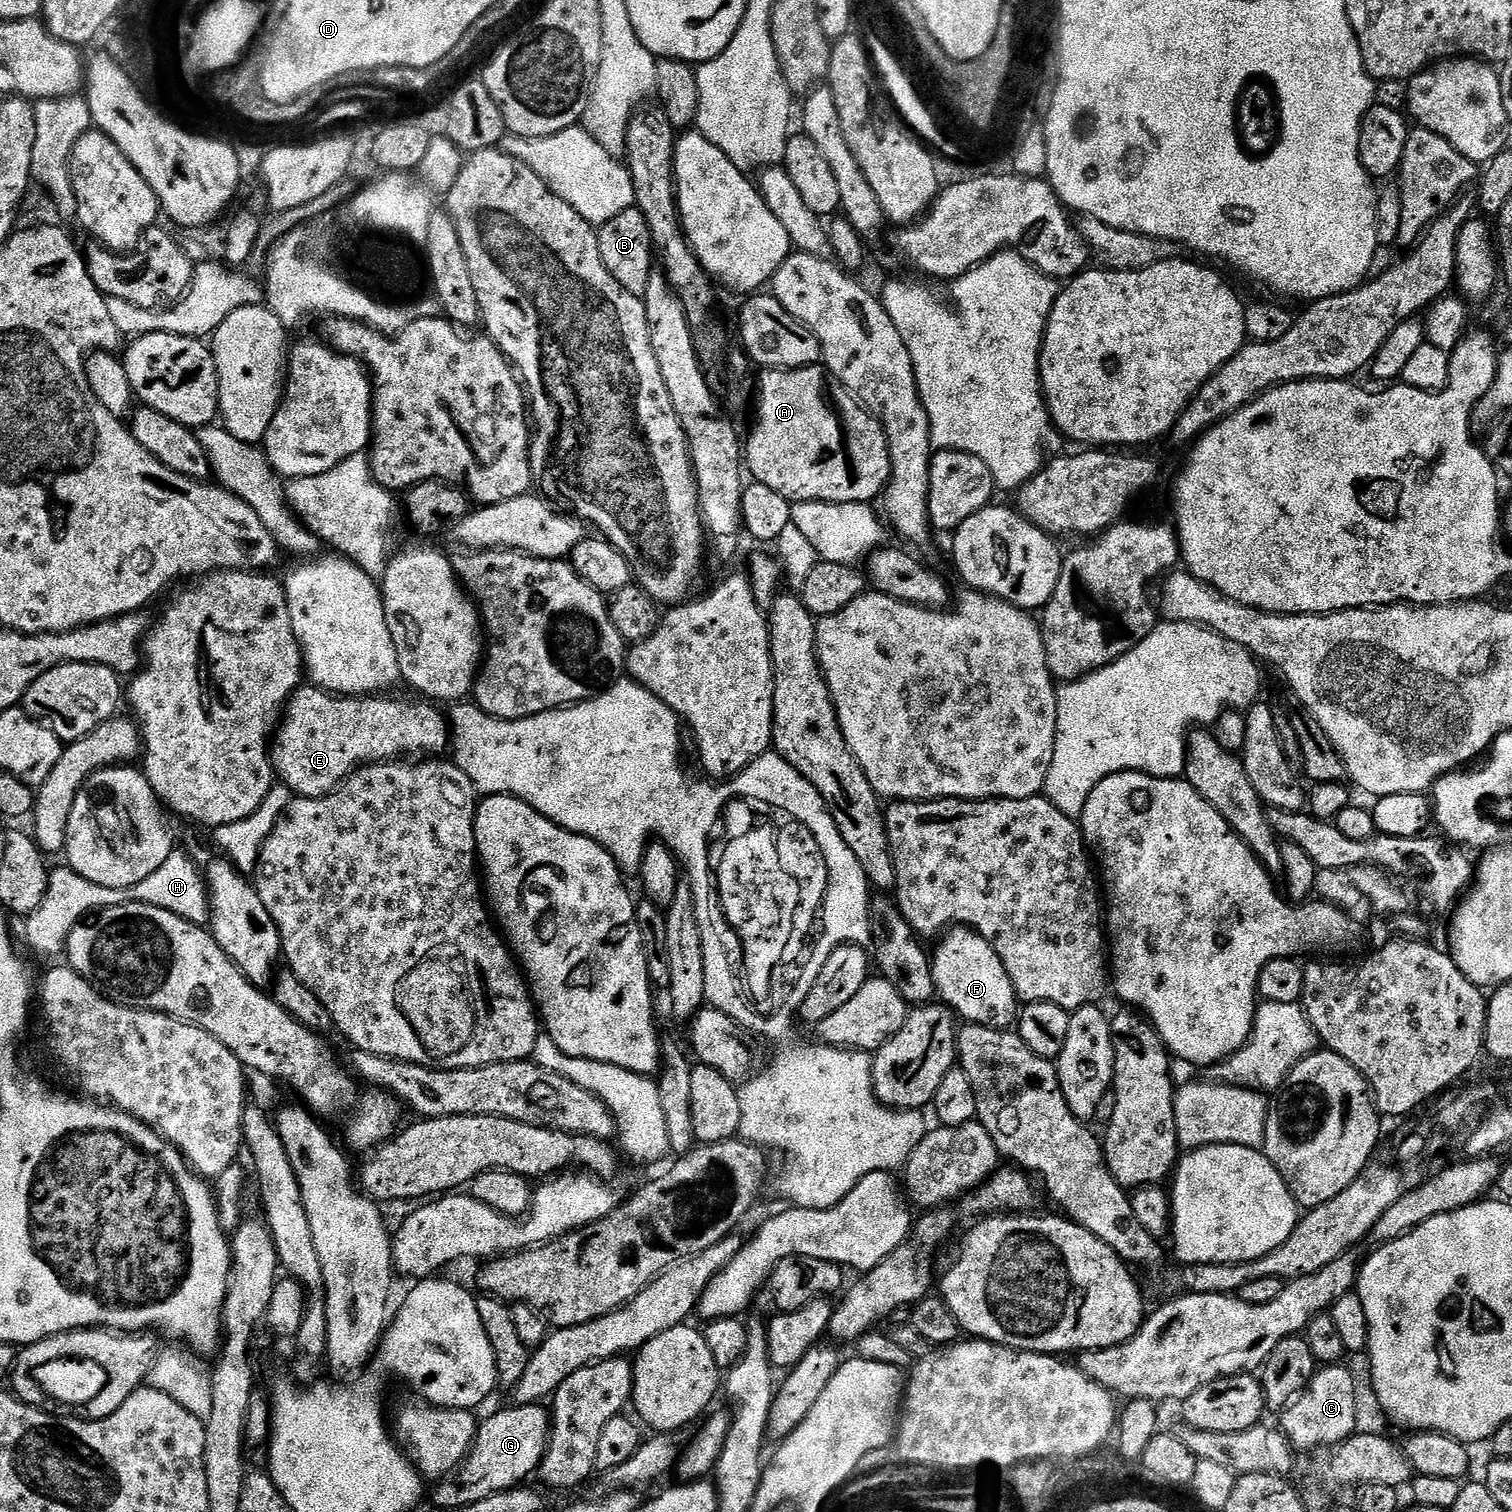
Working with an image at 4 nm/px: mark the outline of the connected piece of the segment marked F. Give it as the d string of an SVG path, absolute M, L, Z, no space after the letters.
M953 926L939 937L936 953L931 953L936 996L947 1004L961 1021L980 1024L983 1028L1007 1029L1017 1019L1016 991L1002 966L1002 958L971 928Z

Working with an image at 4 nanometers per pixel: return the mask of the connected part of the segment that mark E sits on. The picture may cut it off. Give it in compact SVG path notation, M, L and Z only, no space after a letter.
M301 686L292 694L292 699L288 701L283 713L282 719L274 733L274 739L270 744L272 753L272 767L279 783L284 784L297 797L305 796L306 798L318 798L319 796L329 796L332 792L343 784L344 779L357 768L365 764L374 764L386 760L399 760L404 757L408 758L436 758L444 751L447 753L450 748L450 724L439 712L437 705L432 702L420 702L424 704L415 704L412 700L391 700L388 694L373 694L371 696L334 696L330 692L325 692L322 688L315 686Z

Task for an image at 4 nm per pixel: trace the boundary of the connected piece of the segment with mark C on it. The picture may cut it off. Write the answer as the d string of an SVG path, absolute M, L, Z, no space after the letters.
M1340 1364L1321 1367L1305 1386L1303 1394L1279 1413L1278 1427L1297 1453L1333 1448L1357 1431L1356 1380L1351 1370L1344 1367Z

